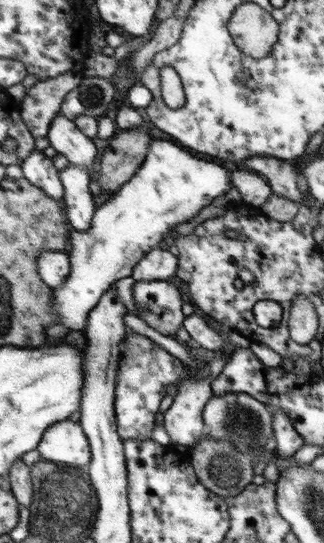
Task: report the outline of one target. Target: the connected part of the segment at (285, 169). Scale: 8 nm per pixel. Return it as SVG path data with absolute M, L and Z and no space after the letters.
M253 155L243 159L243 164L265 178L273 193L279 194L287 200L293 200L293 202L302 202L301 192L297 187L297 173L300 169L295 166L294 161L283 161L265 155Z

